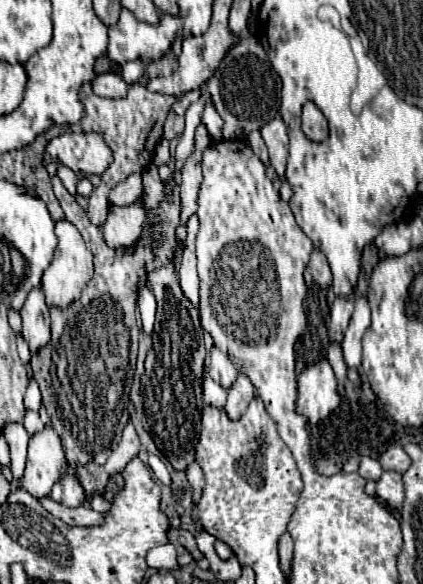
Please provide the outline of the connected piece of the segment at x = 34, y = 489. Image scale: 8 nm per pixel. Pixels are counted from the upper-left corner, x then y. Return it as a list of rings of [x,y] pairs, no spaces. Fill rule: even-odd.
[[[46,425],[42,431],[30,437],[26,471],[20,481],[22,489],[26,489],[34,497],[48,495],[54,481],[58,481],[58,477],[62,475],[62,465],[64,451],[60,437],[50,425]]]

